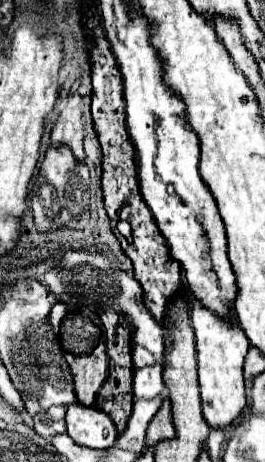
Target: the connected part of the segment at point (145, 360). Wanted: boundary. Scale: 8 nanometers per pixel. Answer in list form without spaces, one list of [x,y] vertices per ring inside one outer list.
[[[133,346],[131,350],[131,356],[133,356],[133,364],[135,368],[141,368],[141,366],[149,366],[149,364],[155,364],[155,358],[143,348],[143,346]]]

